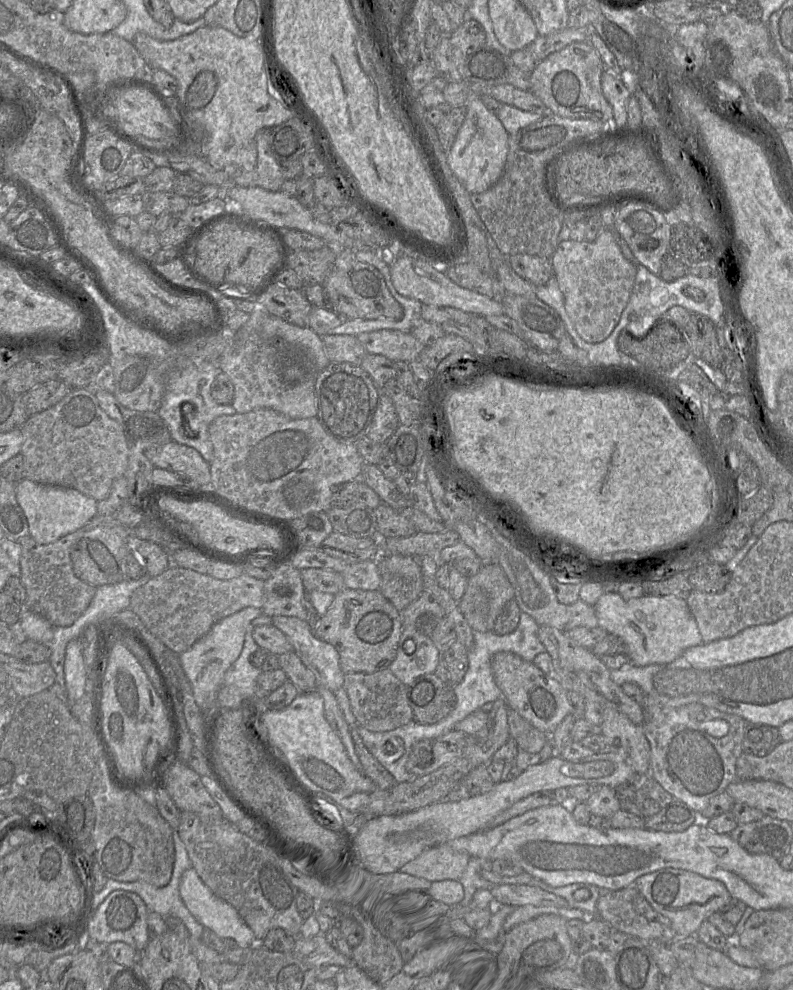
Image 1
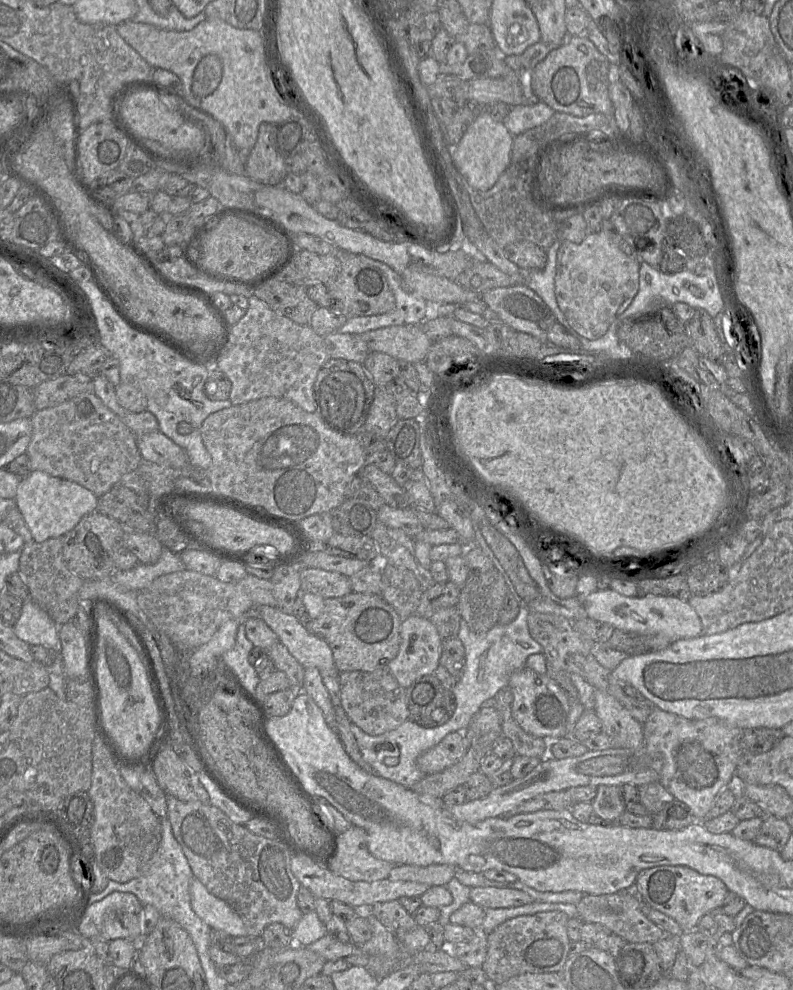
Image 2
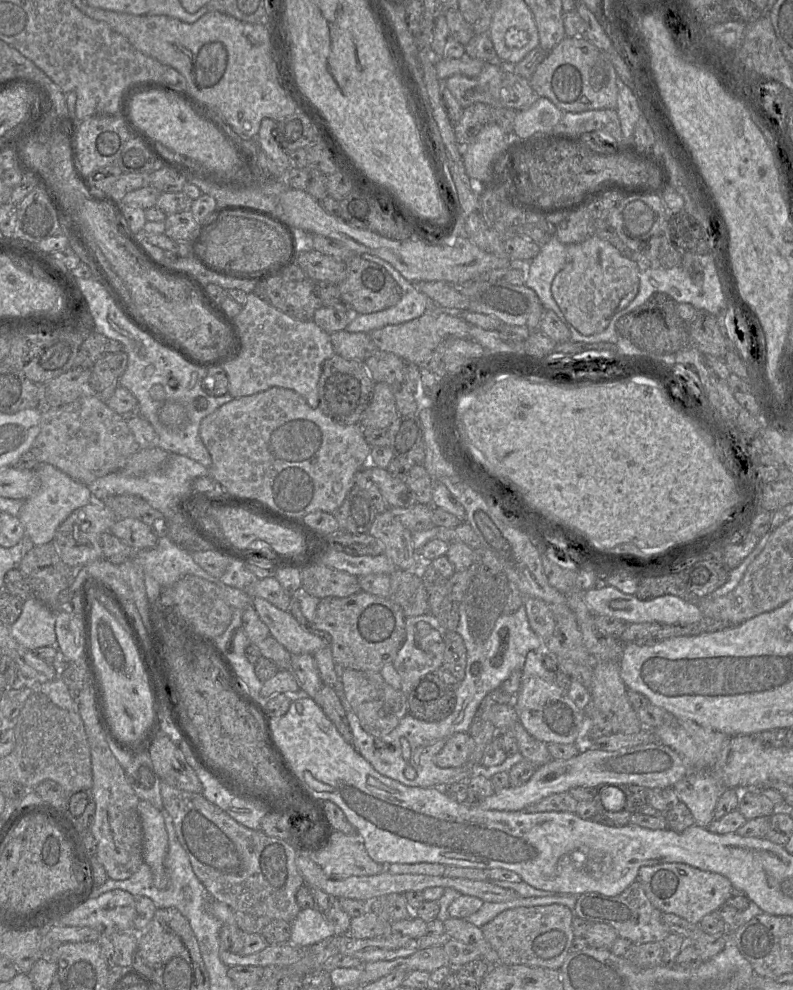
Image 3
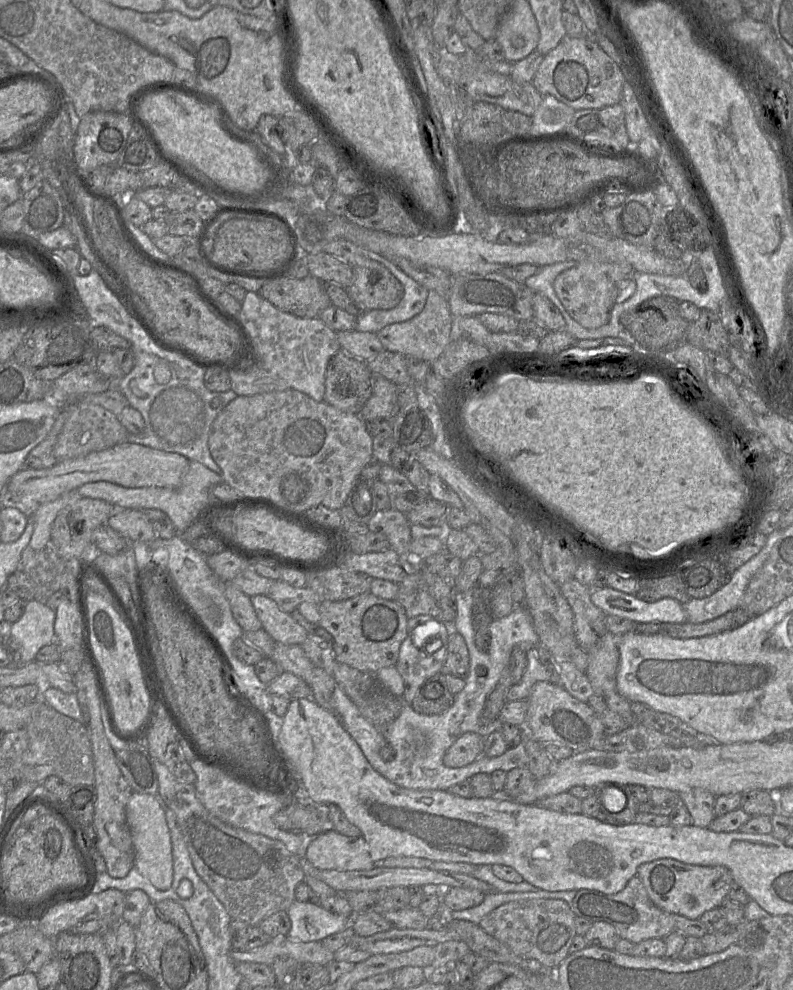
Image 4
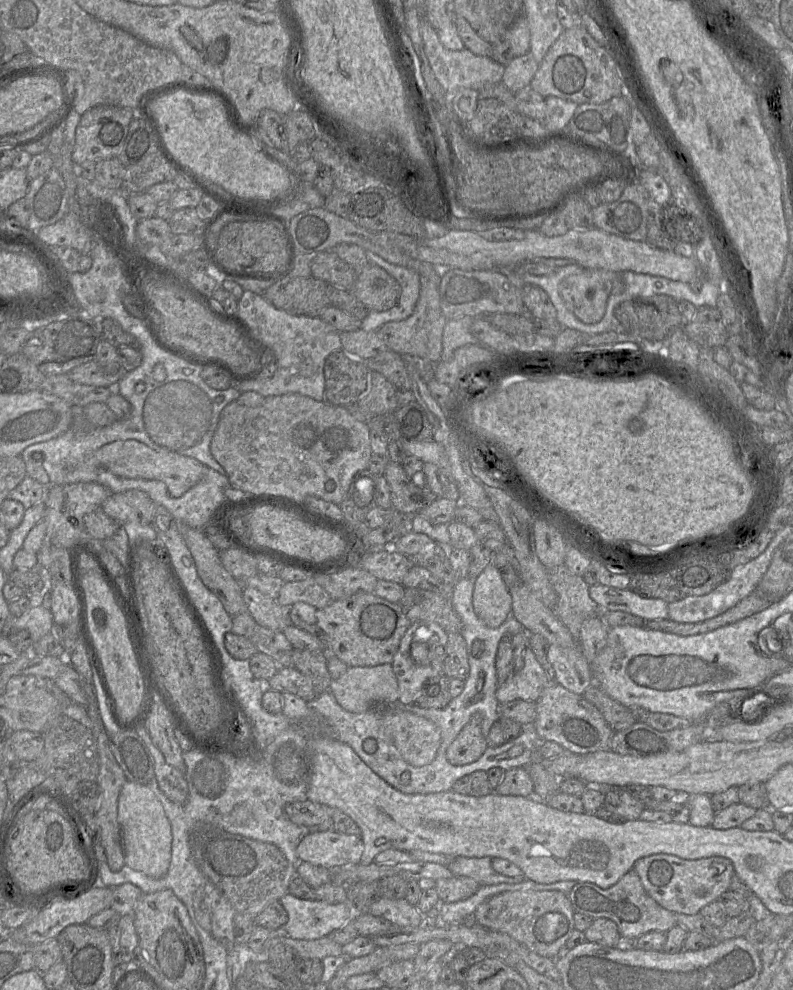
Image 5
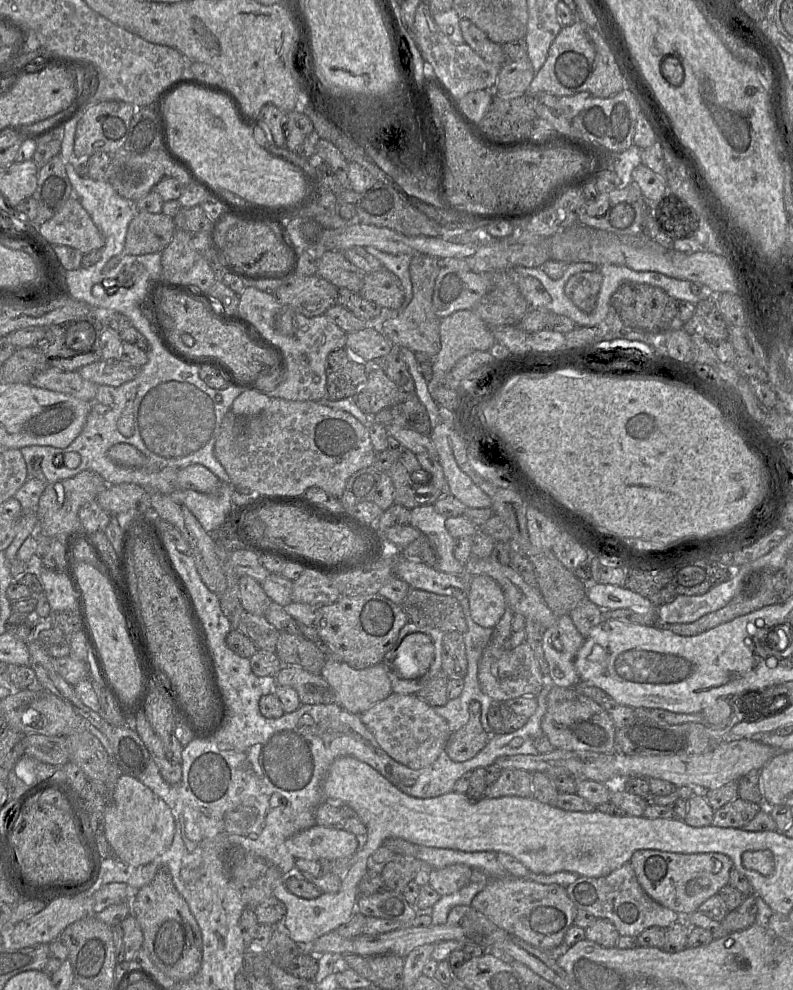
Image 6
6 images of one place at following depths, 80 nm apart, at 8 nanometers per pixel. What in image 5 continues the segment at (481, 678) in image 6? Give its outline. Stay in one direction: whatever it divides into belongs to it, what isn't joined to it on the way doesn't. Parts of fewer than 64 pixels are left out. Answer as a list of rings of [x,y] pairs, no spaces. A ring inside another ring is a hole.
[[[530,647],[525,648],[523,658],[523,668],[497,686],[495,697],[500,704],[516,699],[535,702],[546,686],[545,671]]]

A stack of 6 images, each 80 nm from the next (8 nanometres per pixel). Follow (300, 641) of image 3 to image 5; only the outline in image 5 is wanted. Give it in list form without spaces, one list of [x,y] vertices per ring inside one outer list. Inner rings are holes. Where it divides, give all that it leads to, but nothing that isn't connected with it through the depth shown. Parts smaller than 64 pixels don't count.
[[[243,586],[242,594],[247,611],[258,625],[278,632],[292,625],[289,609],[281,606],[277,599],[248,586]]]

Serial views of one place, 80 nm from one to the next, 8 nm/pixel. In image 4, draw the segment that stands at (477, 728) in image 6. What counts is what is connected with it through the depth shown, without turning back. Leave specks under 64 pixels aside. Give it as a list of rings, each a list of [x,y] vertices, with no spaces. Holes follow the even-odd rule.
[[[466,732],[459,736],[446,751],[443,763],[450,768],[463,767],[479,758],[483,751],[484,738],[477,733]]]

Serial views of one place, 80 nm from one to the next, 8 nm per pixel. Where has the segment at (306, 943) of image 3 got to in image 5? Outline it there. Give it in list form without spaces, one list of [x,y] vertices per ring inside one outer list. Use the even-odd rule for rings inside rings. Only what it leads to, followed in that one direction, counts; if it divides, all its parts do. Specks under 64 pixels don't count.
[[[290,893],[280,900],[288,914],[282,933],[292,939],[315,940],[343,927],[354,915],[349,901],[329,904],[321,900],[303,900]]]

